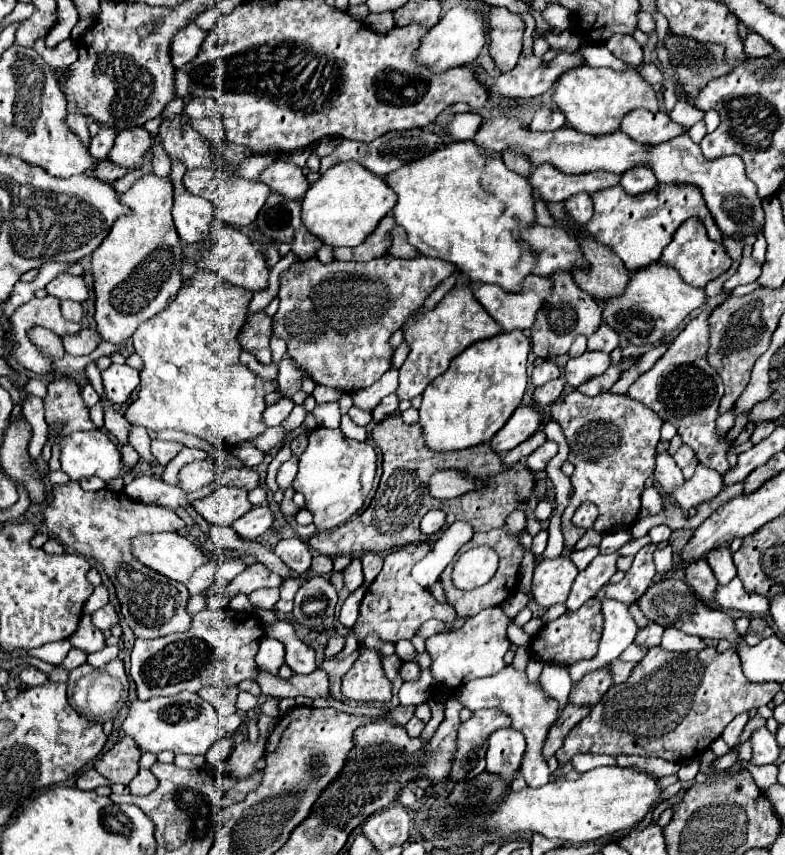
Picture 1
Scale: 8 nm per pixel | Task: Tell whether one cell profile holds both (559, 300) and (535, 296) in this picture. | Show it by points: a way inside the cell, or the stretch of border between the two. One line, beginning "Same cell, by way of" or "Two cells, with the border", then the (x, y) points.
Two cells, with the border (528, 333), (531, 326), (535, 323), (537, 312), (552, 292), (552, 280), (550, 277)

